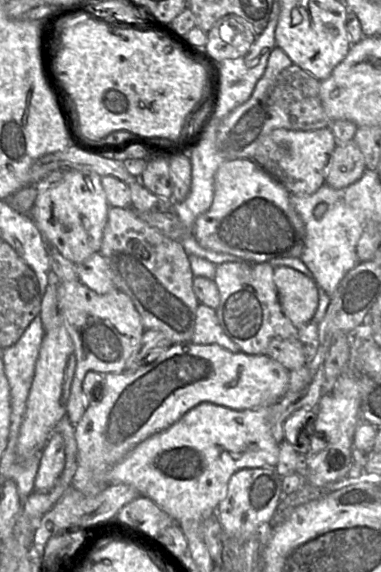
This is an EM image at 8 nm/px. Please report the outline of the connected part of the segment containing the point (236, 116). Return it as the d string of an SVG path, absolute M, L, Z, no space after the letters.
M275 46L250 98L231 111L218 126L216 145L224 160L253 160L260 140L275 129L313 131L330 128L332 121L322 107L320 83L296 65L280 47Z

